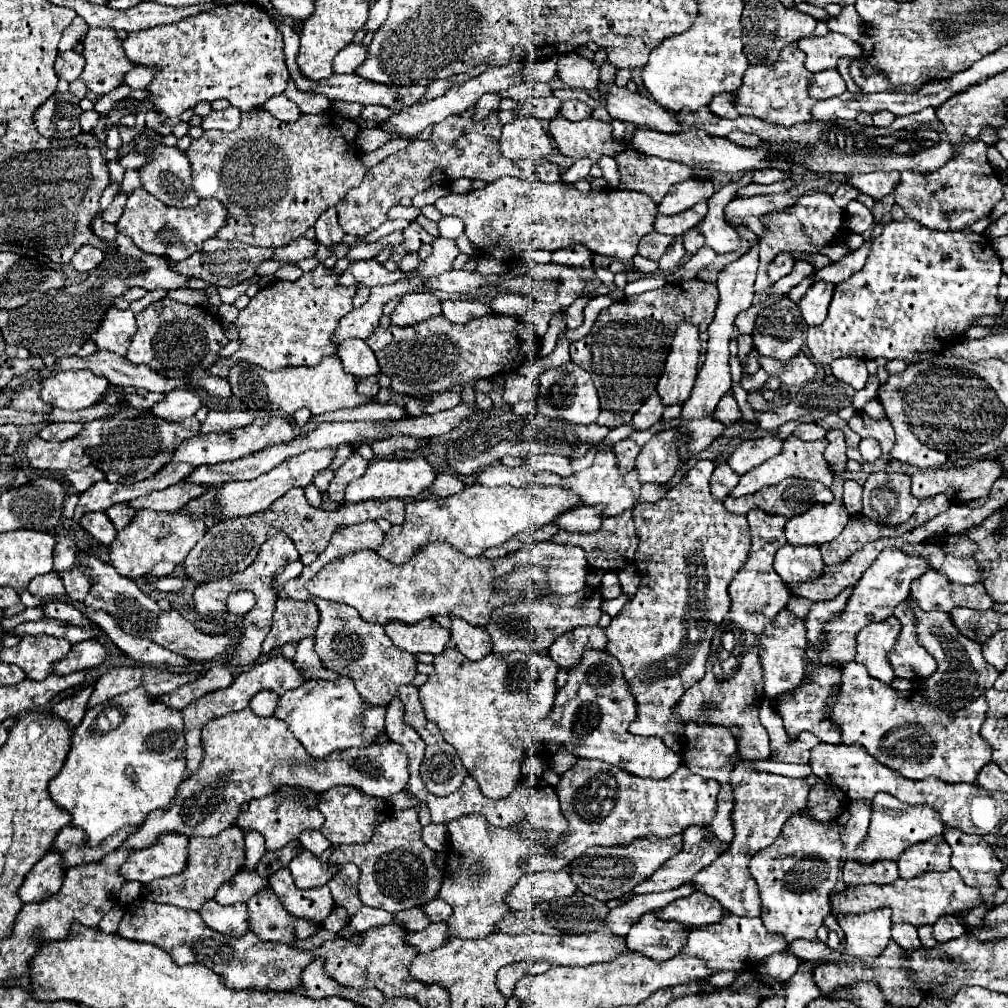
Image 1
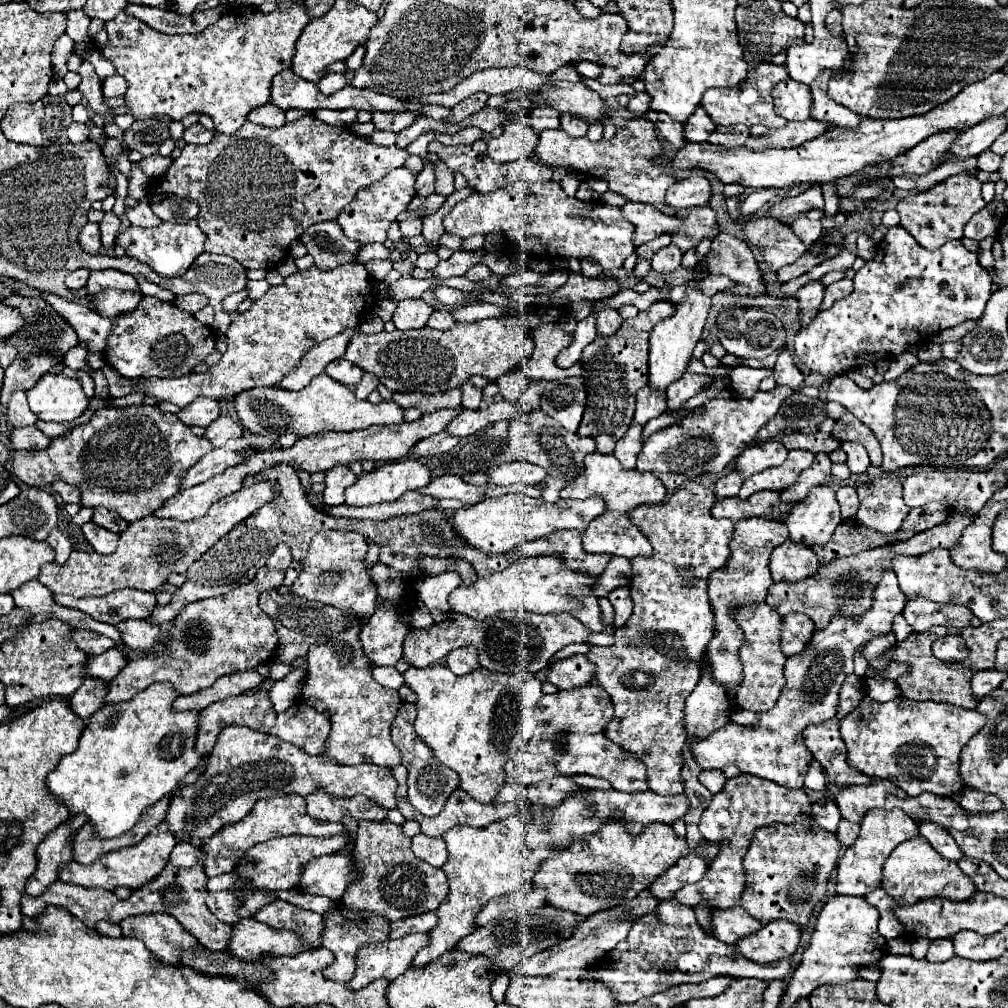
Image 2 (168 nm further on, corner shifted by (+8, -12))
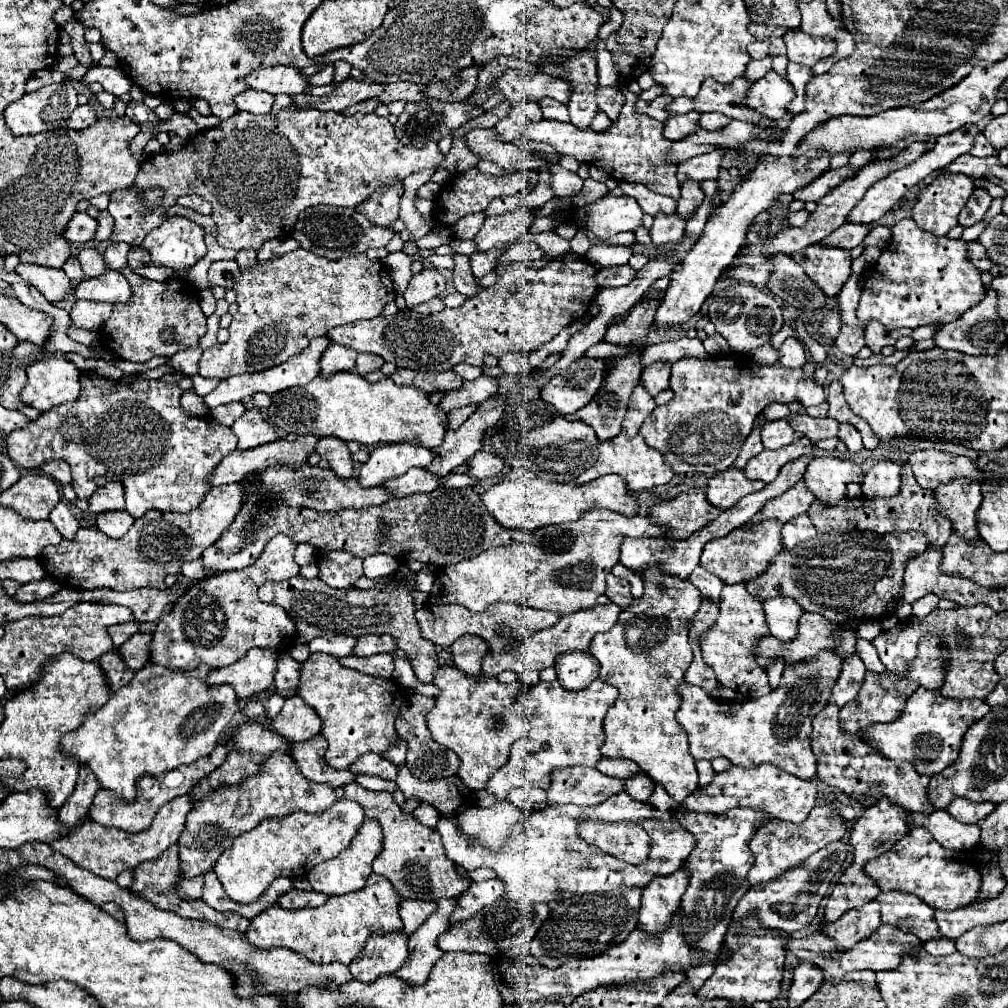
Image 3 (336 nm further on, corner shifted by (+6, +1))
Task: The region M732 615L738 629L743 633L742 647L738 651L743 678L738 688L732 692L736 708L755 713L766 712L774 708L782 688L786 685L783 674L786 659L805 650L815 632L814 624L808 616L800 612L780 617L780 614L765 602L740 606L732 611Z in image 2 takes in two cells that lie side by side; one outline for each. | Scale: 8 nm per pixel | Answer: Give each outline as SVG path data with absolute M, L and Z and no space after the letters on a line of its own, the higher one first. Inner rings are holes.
M750 604L740 606L732 611L733 620L742 630L742 647L738 651L739 660L742 661L743 678L735 689L734 701L736 708L751 710L755 713L766 712L774 708L782 688L786 685L783 668L786 656L781 651L781 617L769 604Z
M793 612L786 617L781 617L781 651L788 659L805 650L815 632L814 624L808 616L800 612Z

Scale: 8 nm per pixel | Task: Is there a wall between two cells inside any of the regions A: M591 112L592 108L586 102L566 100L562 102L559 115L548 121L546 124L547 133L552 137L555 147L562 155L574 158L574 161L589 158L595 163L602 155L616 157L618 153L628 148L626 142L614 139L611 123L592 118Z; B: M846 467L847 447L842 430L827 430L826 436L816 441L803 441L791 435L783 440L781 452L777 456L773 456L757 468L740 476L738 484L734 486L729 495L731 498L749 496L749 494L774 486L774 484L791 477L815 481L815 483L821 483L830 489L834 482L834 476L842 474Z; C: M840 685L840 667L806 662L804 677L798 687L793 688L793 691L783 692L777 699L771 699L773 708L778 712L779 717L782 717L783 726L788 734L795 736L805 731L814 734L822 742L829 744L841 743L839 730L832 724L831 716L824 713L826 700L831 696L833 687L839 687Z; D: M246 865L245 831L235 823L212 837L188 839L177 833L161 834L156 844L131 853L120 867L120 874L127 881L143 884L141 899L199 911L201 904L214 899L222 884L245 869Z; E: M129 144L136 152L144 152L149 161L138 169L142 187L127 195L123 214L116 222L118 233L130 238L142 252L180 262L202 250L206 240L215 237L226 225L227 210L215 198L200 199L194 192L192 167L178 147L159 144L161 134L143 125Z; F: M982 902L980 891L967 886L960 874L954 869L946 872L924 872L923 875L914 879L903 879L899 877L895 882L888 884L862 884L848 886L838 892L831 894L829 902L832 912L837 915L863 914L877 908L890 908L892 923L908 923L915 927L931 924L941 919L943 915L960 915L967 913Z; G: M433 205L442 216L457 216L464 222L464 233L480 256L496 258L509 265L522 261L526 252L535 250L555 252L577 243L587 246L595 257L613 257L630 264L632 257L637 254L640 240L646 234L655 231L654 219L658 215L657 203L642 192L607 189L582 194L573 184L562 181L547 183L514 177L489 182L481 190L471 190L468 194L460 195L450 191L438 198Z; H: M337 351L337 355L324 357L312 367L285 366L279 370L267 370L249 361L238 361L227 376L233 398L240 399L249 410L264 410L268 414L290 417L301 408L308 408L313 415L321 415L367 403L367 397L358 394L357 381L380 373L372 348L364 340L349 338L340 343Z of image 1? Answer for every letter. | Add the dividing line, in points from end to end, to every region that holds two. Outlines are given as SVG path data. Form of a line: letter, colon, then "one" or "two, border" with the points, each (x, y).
A: two, border (559, 115), (571, 120), (590, 117)
B: two, border (825, 437), (827, 443), (824, 457), (835, 474)
C: one
D: two, border (189, 839), (186, 847), (186, 868), (177, 874), (158, 877), (143, 885)
E: two, border (142, 187), (170, 206), (189, 207), (201, 199)
F: one
G: one
H: two, border (337, 354), (342, 367), (357, 380)

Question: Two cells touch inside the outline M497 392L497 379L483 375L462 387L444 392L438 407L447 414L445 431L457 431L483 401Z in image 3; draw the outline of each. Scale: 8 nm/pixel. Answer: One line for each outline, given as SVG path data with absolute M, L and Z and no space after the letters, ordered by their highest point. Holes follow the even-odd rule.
M483 375L474 381L465 381L462 387L444 392L438 407L448 414L460 407L479 406L497 392L497 379Z
M467 406L450 411L445 420L445 431L457 431L476 409L477 406Z

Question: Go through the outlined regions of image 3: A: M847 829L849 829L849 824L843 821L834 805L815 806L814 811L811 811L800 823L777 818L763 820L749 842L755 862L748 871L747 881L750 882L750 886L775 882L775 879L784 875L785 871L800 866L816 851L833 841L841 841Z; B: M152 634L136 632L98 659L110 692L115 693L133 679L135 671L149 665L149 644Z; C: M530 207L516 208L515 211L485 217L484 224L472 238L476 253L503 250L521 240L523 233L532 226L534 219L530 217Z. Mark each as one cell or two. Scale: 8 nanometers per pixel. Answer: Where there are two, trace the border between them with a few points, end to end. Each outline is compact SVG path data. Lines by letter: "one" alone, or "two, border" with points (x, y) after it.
A: one
B: two, border (115, 648), (122, 662), (134, 672)
C: one

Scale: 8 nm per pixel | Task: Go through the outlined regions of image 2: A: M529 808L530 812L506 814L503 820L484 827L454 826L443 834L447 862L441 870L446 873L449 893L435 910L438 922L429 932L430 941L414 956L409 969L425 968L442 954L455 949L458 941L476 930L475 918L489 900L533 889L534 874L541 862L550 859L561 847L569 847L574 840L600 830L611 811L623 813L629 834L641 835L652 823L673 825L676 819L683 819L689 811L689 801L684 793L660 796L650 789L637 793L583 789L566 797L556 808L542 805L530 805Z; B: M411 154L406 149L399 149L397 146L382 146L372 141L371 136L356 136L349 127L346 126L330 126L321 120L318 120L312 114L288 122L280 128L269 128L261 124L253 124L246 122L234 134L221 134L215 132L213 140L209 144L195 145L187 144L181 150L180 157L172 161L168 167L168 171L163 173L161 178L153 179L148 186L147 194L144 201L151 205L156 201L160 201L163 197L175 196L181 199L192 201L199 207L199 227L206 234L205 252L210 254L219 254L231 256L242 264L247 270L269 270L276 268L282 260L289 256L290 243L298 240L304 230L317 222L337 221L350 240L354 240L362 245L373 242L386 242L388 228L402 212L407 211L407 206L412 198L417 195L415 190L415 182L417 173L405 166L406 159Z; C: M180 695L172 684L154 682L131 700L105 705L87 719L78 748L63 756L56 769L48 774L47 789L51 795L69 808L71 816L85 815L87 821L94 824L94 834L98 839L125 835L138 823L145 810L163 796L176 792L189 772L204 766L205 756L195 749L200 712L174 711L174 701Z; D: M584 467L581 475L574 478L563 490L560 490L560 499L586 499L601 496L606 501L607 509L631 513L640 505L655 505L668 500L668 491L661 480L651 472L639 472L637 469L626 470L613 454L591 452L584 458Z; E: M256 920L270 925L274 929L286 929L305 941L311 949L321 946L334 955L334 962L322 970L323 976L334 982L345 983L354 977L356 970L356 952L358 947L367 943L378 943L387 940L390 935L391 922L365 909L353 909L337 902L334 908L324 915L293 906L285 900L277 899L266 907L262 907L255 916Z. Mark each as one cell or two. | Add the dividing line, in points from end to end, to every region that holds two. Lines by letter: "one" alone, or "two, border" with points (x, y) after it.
A: one
B: two, border (403, 167), (395, 167), (376, 182), (360, 189), (339, 212), (337, 220)
C: one
D: one
E: two, border (323, 915), (321, 930), (320, 945)

